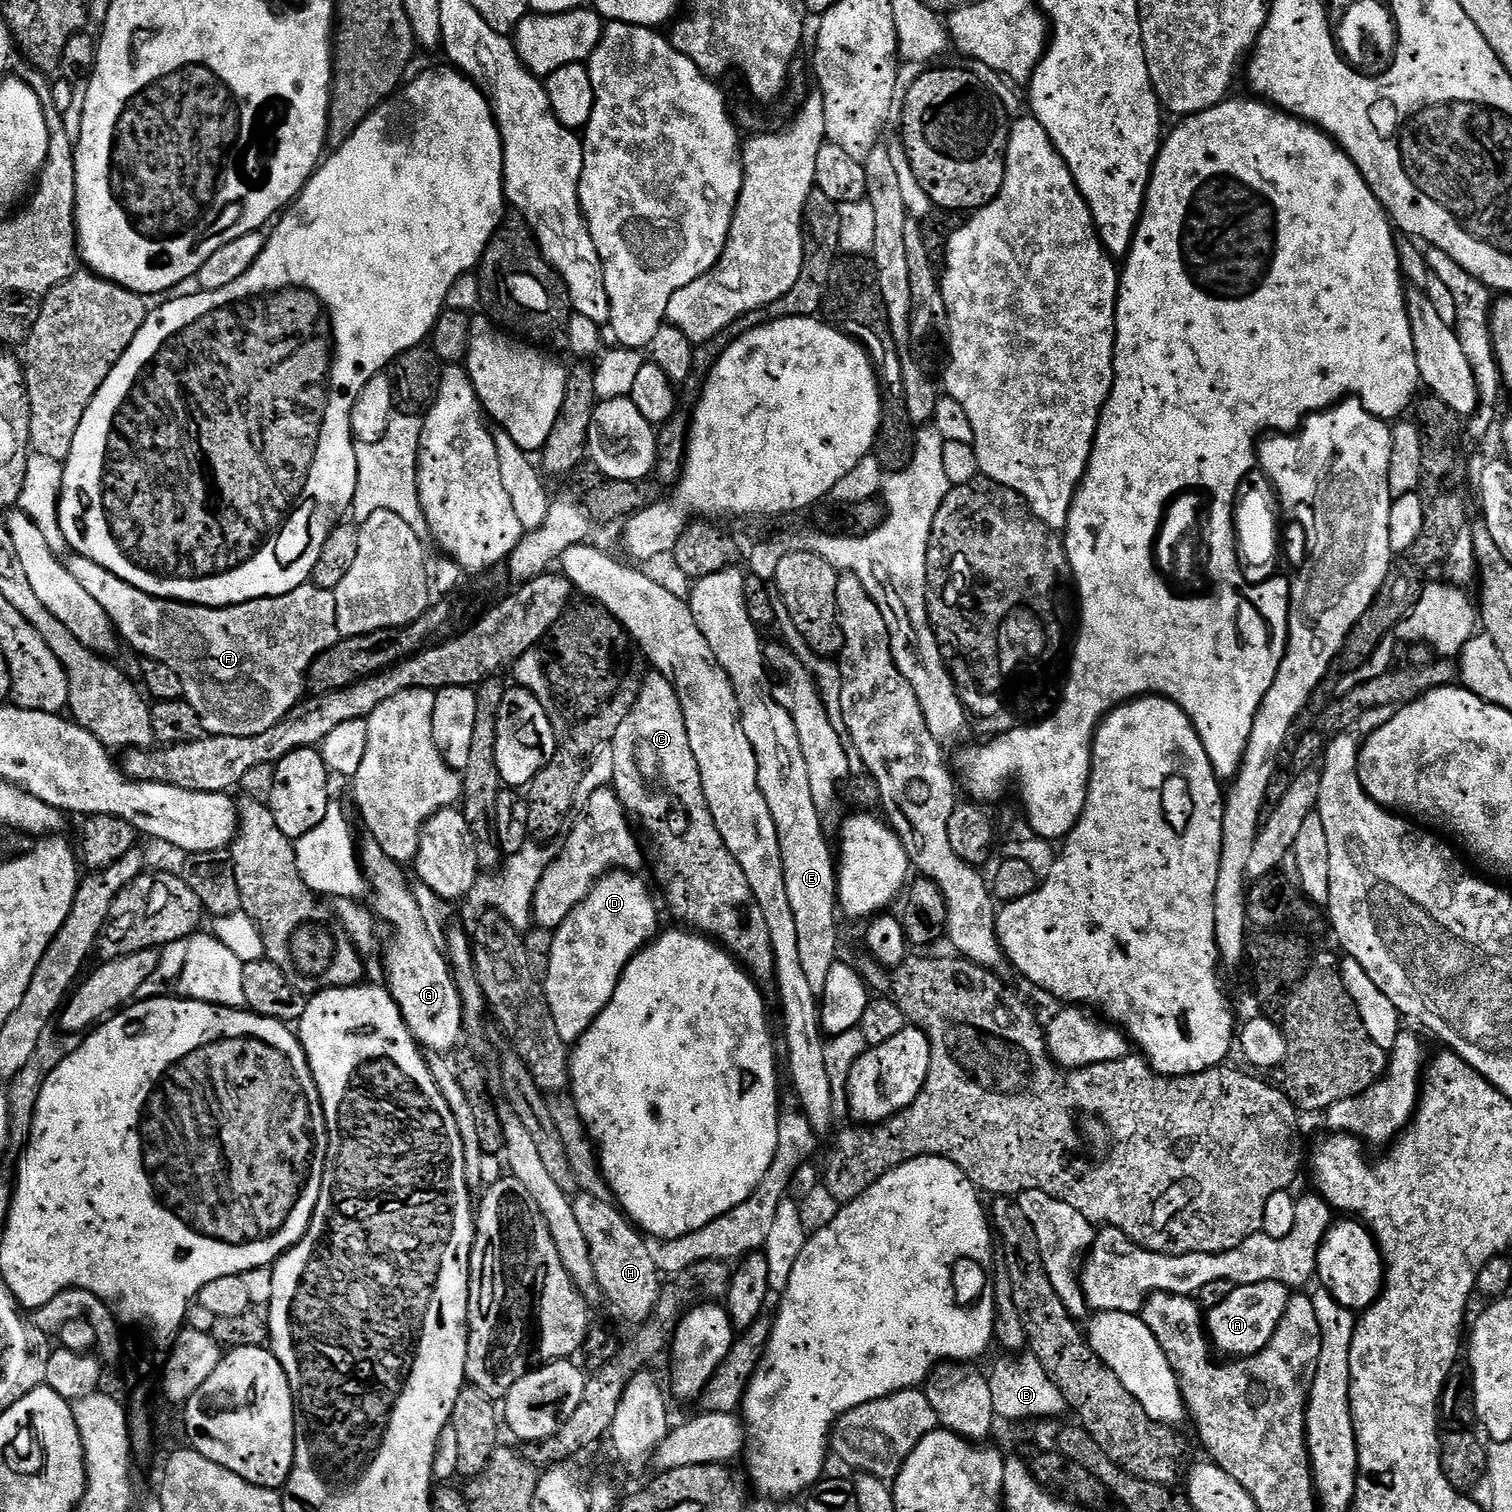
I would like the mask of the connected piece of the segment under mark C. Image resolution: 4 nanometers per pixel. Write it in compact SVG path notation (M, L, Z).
M652 674L648 681L645 679L641 683L638 698L634 702L626 722L622 722L622 726L618 726L618 730L612 739L610 750L614 754L614 774L610 777L610 782L616 795L624 804L625 812L635 817L637 821L640 819L644 823L645 830L652 835L653 842L660 847L660 872L664 875L664 892L668 895L669 910L681 920L677 920L681 925L707 936L727 948L757 981L771 981L776 975L776 959L774 958L774 950L770 940L770 929L766 926L766 914L762 914L762 906L758 906L754 890L750 888L750 882L746 882L746 874L742 874L742 866L738 866L734 854L730 854L726 842L722 842L722 834L718 834L718 826L714 822L706 802L706 794L702 786L702 774L698 770L698 758L694 758L694 750L690 750L690 734L686 734L686 718L680 709L680 699L676 693L675 686L665 676Z

